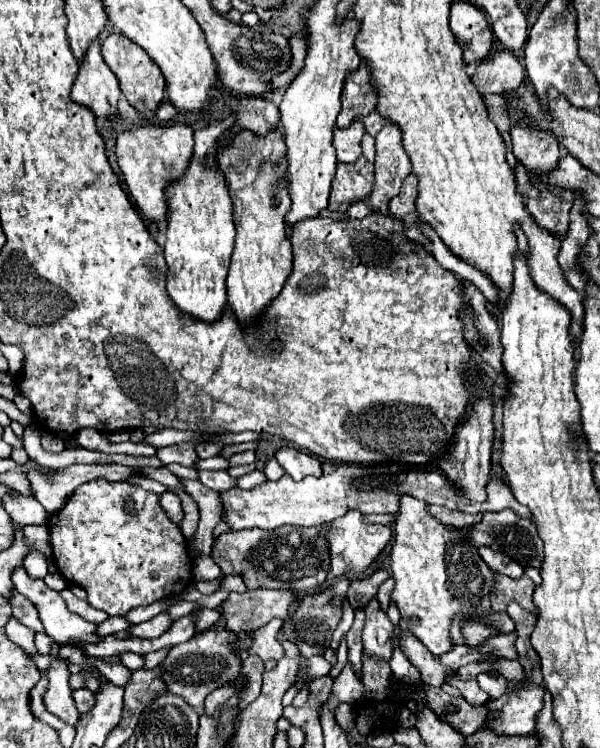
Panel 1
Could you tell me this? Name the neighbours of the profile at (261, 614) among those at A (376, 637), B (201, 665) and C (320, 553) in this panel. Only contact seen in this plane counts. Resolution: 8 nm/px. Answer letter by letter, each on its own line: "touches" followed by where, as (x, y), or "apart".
A: apart
B: touches (227, 627)
C: touches (277, 588)

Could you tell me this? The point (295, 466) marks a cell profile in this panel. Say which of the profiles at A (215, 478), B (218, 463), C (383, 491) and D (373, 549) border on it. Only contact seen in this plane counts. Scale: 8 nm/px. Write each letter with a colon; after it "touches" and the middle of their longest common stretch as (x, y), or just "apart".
A: apart
B: apart
C: touches (307, 475)
D: apart

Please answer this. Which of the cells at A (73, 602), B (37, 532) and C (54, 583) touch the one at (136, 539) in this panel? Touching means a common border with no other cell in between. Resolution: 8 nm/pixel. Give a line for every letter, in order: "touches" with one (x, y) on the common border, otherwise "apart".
A: touches (96, 608)
B: touches (49, 540)
C: touches (64, 577)

